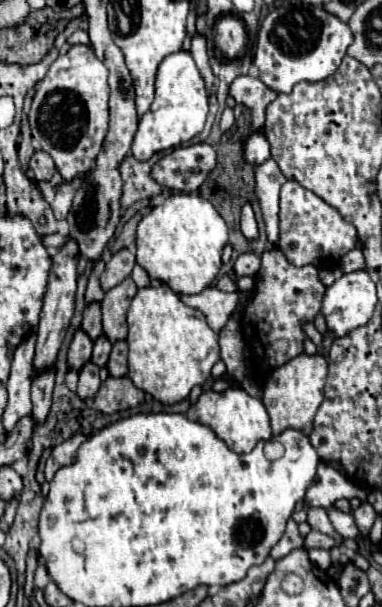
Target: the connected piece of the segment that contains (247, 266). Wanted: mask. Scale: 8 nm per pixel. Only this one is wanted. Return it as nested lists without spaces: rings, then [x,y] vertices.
[[[240,254],[232,268],[234,268],[236,278],[254,276],[258,272],[258,268],[260,268],[260,258],[256,254]]]

